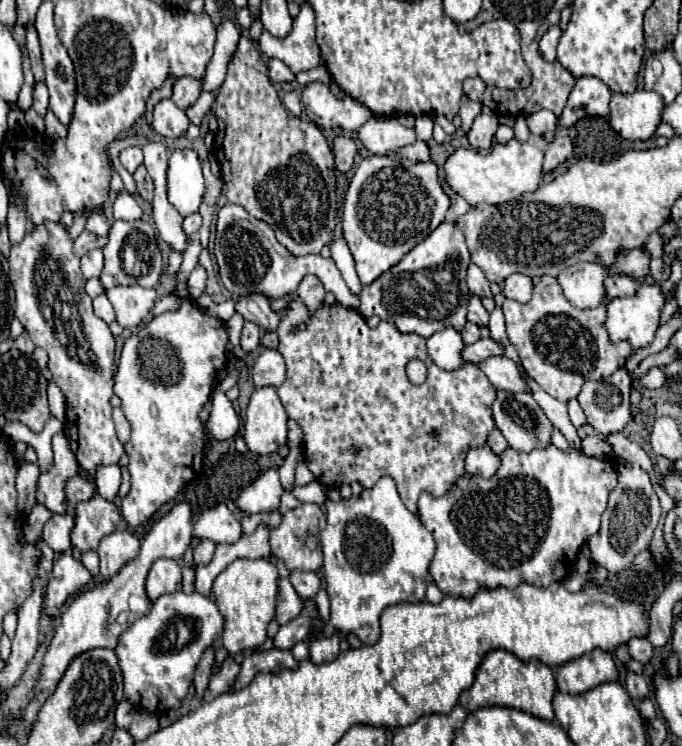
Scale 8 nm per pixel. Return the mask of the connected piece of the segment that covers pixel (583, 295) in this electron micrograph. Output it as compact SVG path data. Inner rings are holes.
M592 262L574 264L558 274L564 296L576 308L596 308L604 298L604 274L608 268Z

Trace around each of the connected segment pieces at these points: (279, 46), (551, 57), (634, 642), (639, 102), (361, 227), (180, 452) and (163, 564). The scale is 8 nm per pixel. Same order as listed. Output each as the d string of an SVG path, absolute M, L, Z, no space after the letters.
M308 4L294 18L294 26L286 38L276 38L263 30L258 43L266 57L282 60L294 74L322 66L320 48L314 40L314 12Z
M550 26L548 32L542 36L540 40L540 56L546 60L546 62L554 62L556 60L556 46L558 46L558 40L562 36L562 30L560 26Z
M632 638L632 640L628 642L628 652L630 652L630 656L632 656L634 660L646 664L646 662L652 660L652 652L654 652L654 650L652 650L652 644L650 644L646 638Z
M636 90L634 94L614 94L610 100L610 126L626 140L650 140L654 138L656 128L662 124L664 100L658 92Z
M366 156L344 198L344 238L356 260L356 272L362 284L372 284L378 276L396 266L416 244L420 244L438 224L444 222L450 196L444 192L438 166L418 162L404 168L390 156Z
M180 298L178 310L168 310L148 322L142 330L134 332L126 338L120 362L114 376L114 394L122 400L124 416L132 426L130 440L124 444L124 450L130 458L130 492L122 500L122 518L126 520L128 528L134 530L142 522L146 522L160 506L168 500L174 500L188 482L196 478L202 470L202 456L204 446L208 442L208 428L200 418L204 404L212 396L214 380L218 372L228 364L226 354L228 332L226 324L206 312L202 312L192 300Z
M158 558L146 578L146 592L150 600L156 600L162 594L170 594L180 590L182 586L182 572L180 562L170 558Z

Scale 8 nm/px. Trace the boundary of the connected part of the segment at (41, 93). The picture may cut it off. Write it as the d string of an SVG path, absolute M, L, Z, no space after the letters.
M36 84L32 108L34 108L40 116L44 116L44 114L48 112L48 88L46 88L46 84Z

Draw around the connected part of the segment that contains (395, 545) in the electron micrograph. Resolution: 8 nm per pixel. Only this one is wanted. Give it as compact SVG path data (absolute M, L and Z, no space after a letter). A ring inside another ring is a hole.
M384 476L376 482L372 490L364 490L360 496L352 496L340 502L326 502L328 524L320 534L322 554L324 554L324 578L330 596L330 624L348 634L356 634L364 644L374 644L380 634L380 614L394 604L402 602L422 602L426 592L426 572L430 566L430 544L434 544L432 534L422 526L422 522L406 510L402 504L396 484L392 478Z

